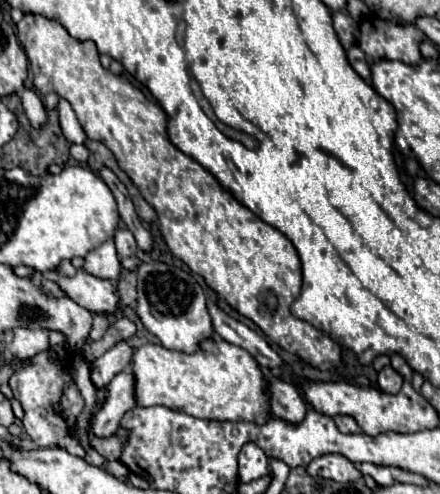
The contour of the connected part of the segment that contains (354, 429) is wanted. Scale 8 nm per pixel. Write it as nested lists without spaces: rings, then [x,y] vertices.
[[[336,415],[336,417],[334,417],[334,423],[336,423],[336,427],[338,427],[342,433],[360,433],[358,423],[356,423],[350,415]]]

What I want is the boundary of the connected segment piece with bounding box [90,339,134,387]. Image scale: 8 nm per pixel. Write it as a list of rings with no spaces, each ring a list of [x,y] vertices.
[[[124,339],[124,341],[116,343],[102,357],[92,361],[92,367],[90,367],[92,383],[96,387],[106,387],[116,373],[130,371],[132,369],[132,355],[134,355],[132,339]]]

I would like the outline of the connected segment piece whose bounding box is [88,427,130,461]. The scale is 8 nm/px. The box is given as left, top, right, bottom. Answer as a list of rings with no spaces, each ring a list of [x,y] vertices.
[[[92,427],[88,429],[88,439],[90,439],[90,447],[92,449],[96,449],[102,457],[106,457],[108,461],[114,461],[114,459],[118,459],[120,457],[120,453],[122,453],[122,449],[124,449],[124,445],[126,445],[126,441],[128,441],[128,429],[124,429],[124,427],[118,427],[116,429],[116,433],[114,435],[110,435],[110,437],[96,437],[94,433],[92,433]]]

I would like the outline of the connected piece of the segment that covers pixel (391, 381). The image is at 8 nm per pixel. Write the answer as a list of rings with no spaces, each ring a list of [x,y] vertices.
[[[384,367],[380,373],[378,373],[378,387],[380,391],[384,393],[398,393],[400,387],[402,387],[402,377],[392,369],[392,367]]]

